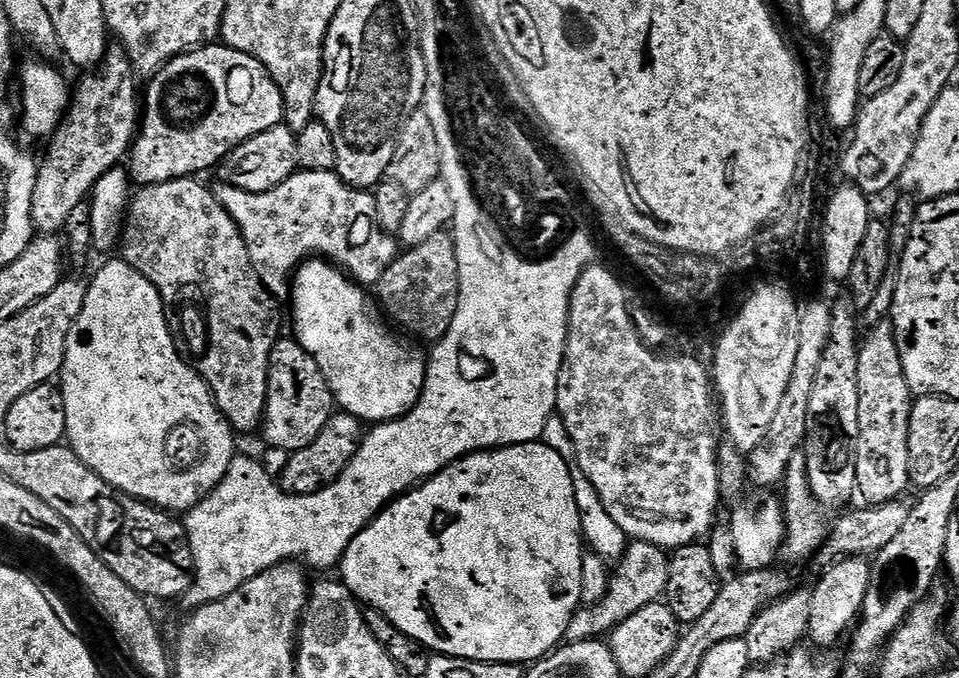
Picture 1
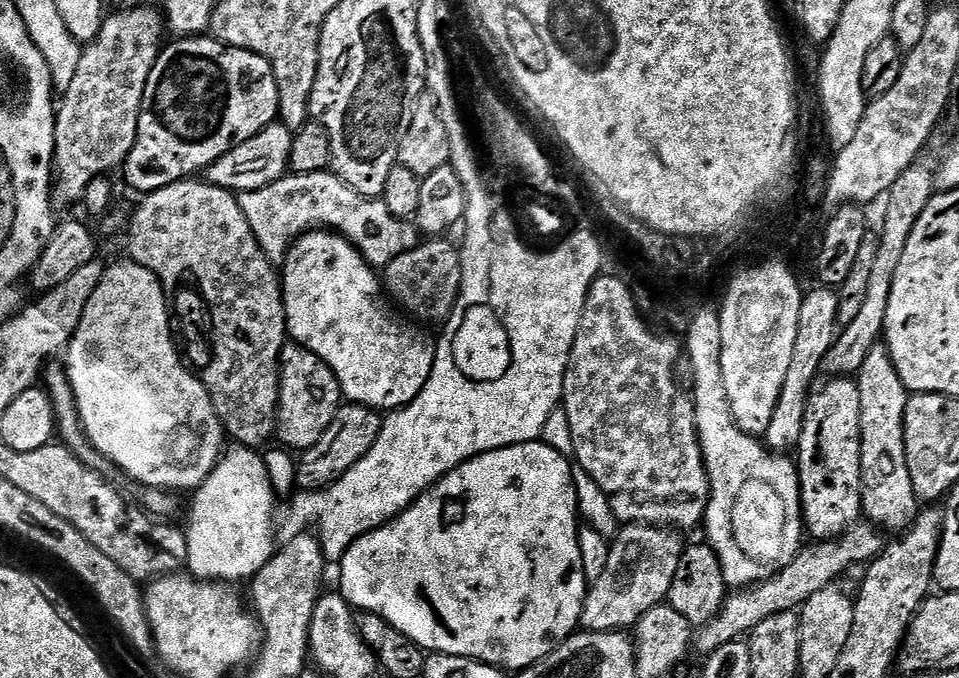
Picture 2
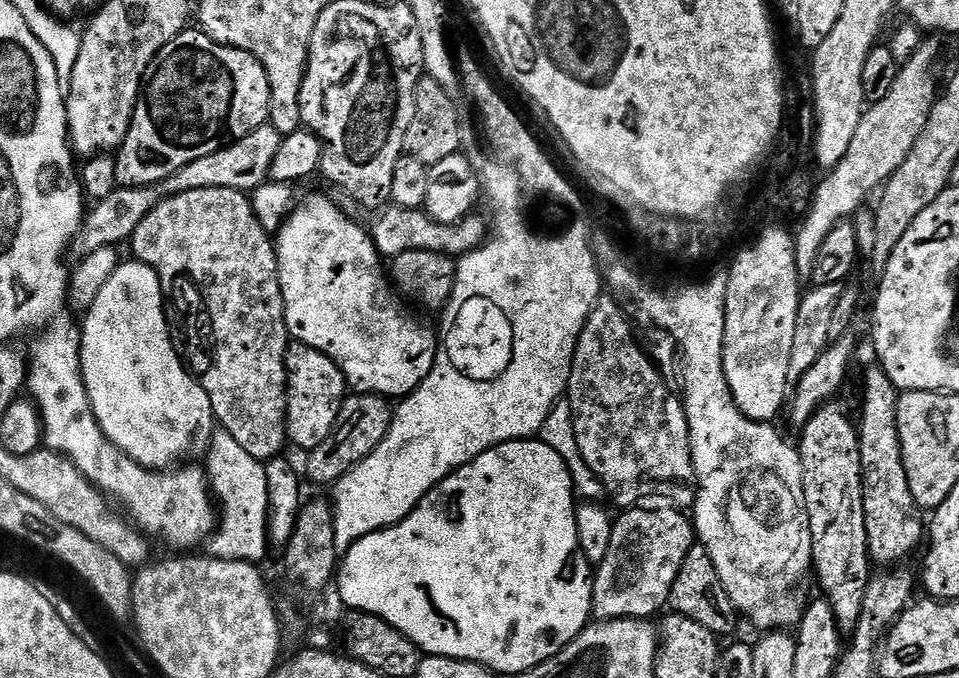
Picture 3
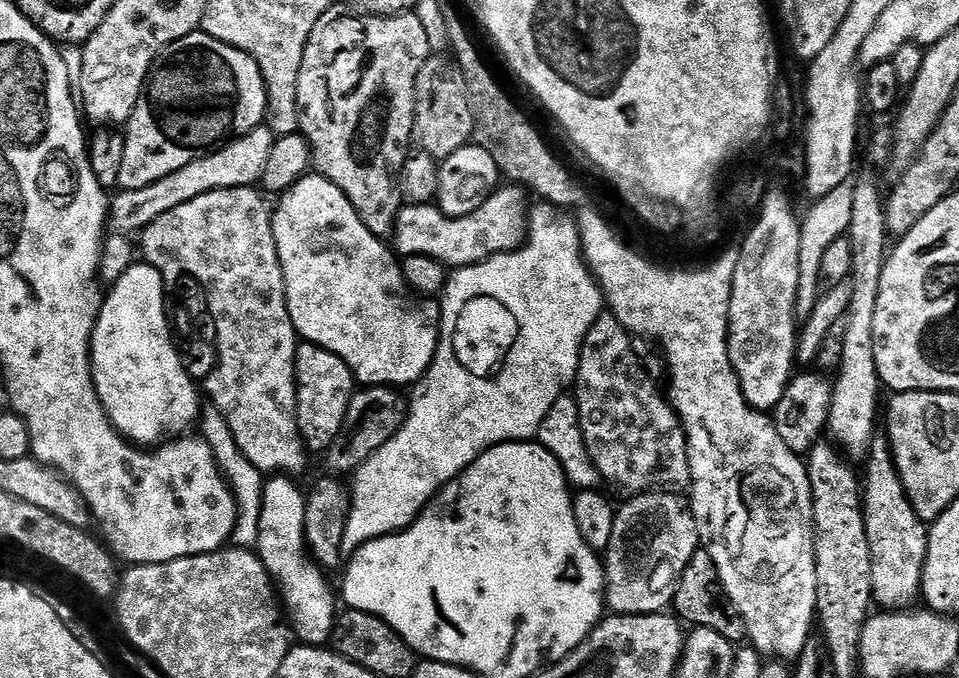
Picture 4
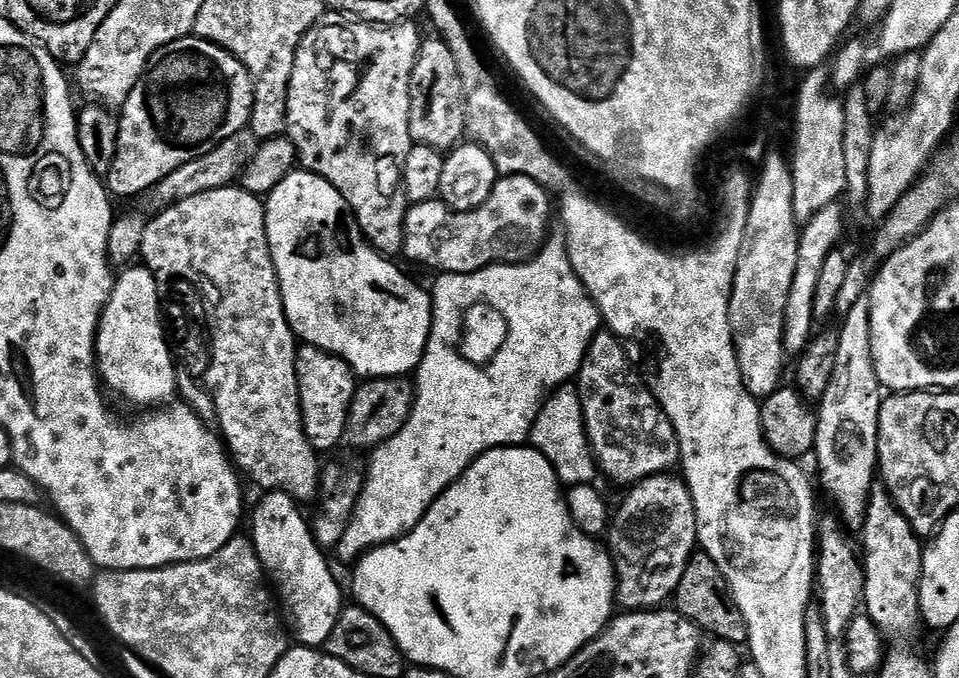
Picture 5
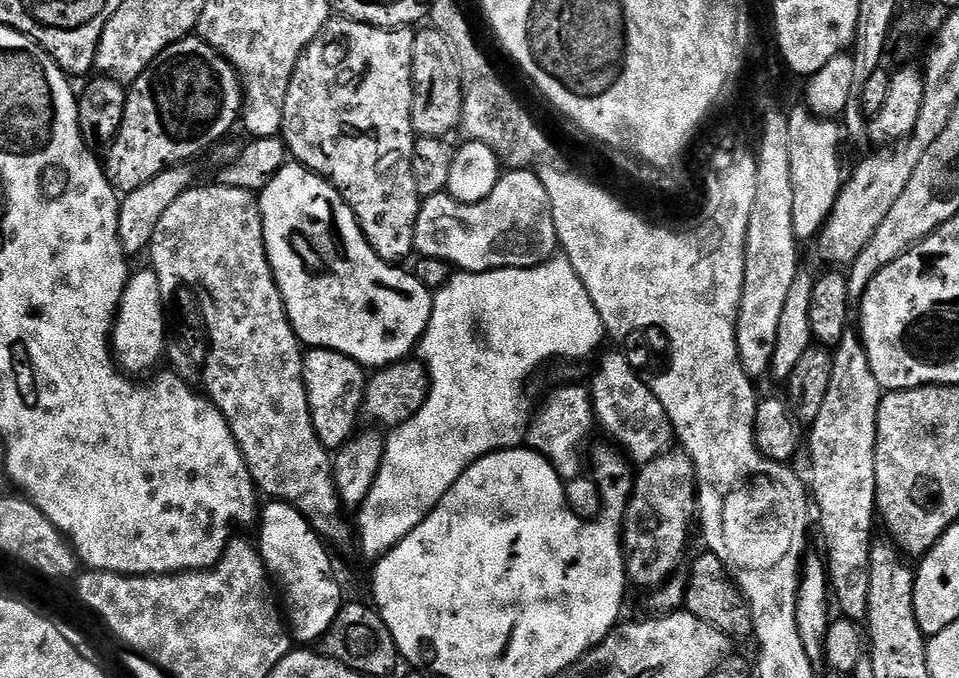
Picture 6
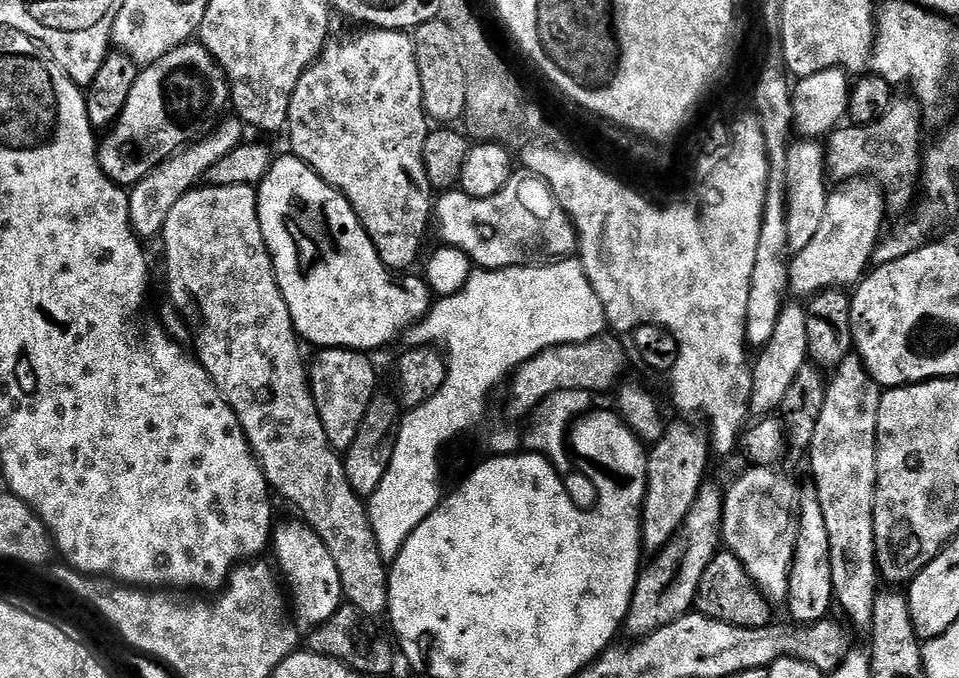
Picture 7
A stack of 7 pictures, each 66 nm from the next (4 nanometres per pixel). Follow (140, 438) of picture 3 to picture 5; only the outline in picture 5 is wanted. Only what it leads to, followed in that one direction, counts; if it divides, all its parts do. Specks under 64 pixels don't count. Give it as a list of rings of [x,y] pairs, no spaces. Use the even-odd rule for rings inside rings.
[[[128,266],[124,272],[115,277],[112,285],[112,297],[104,307],[104,313],[100,319],[100,328],[96,331],[96,358],[98,361],[98,372],[103,383],[108,384],[124,400],[148,410],[153,406],[164,406],[177,395],[176,384],[177,361],[172,361],[173,345],[170,343],[169,333],[166,331],[166,316],[160,313],[160,296],[162,300],[162,289],[160,283],[146,266]]]

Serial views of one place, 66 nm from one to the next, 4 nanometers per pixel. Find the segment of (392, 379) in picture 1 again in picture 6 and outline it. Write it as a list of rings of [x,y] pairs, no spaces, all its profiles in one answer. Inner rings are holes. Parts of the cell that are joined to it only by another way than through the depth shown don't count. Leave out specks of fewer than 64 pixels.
[[[289,162],[284,164],[282,170],[278,170],[278,174],[274,174],[274,178],[270,178],[268,185],[259,192],[258,203],[260,218],[264,227],[264,245],[266,246],[268,261],[272,267],[278,290],[284,299],[284,309],[288,315],[288,321],[294,330],[294,334],[300,339],[301,345],[308,348],[334,350],[338,354],[348,356],[351,360],[357,360],[361,366],[368,370],[379,370],[388,368],[391,364],[399,364],[409,359],[417,351],[420,340],[424,336],[424,331],[428,329],[428,323],[430,322],[433,293],[411,271],[403,272],[400,269],[403,267],[393,266],[389,261],[381,260],[378,253],[368,245],[368,239],[365,238],[364,231],[360,228],[354,210],[350,210],[350,206],[340,196],[340,191],[333,184],[323,180],[310,169],[304,168],[298,163]]]

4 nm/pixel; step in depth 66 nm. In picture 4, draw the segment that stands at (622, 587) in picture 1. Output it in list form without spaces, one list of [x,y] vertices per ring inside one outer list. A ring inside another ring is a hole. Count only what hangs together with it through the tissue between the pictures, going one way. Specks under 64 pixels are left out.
[[[674,492],[639,493],[617,509],[603,563],[605,605],[611,613],[640,616],[665,611],[673,603],[676,583],[701,545],[687,499],[678,496]]]

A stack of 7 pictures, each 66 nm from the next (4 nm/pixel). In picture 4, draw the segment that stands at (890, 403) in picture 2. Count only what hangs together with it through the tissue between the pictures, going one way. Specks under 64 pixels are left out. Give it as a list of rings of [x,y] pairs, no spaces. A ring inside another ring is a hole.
[[[876,438],[872,441],[872,447],[864,466],[864,472],[862,468],[862,511],[866,526],[866,538],[870,542],[870,554],[872,555],[872,599],[884,610],[908,610],[915,605],[912,603],[915,600],[919,601],[922,596],[929,525],[922,518],[918,518],[918,514],[902,486],[902,478],[892,460],[892,450],[887,439]]]

